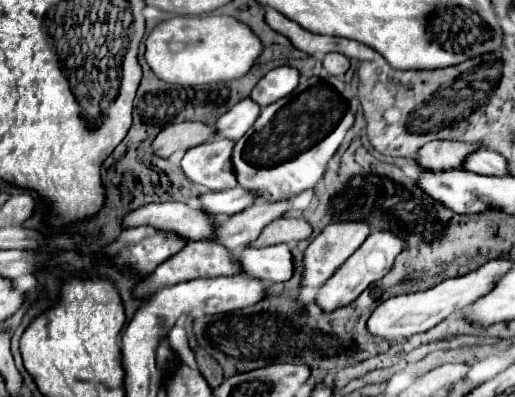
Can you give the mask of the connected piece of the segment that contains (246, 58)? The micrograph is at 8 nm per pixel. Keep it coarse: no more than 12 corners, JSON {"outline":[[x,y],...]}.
{"outline":[[173,16],[145,40],[169,84],[243,78],[263,52],[231,16]]}

